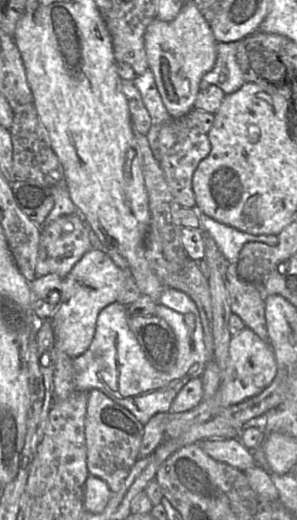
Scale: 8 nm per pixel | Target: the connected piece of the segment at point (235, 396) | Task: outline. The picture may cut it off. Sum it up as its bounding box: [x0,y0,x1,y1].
[164,327,277,439]

